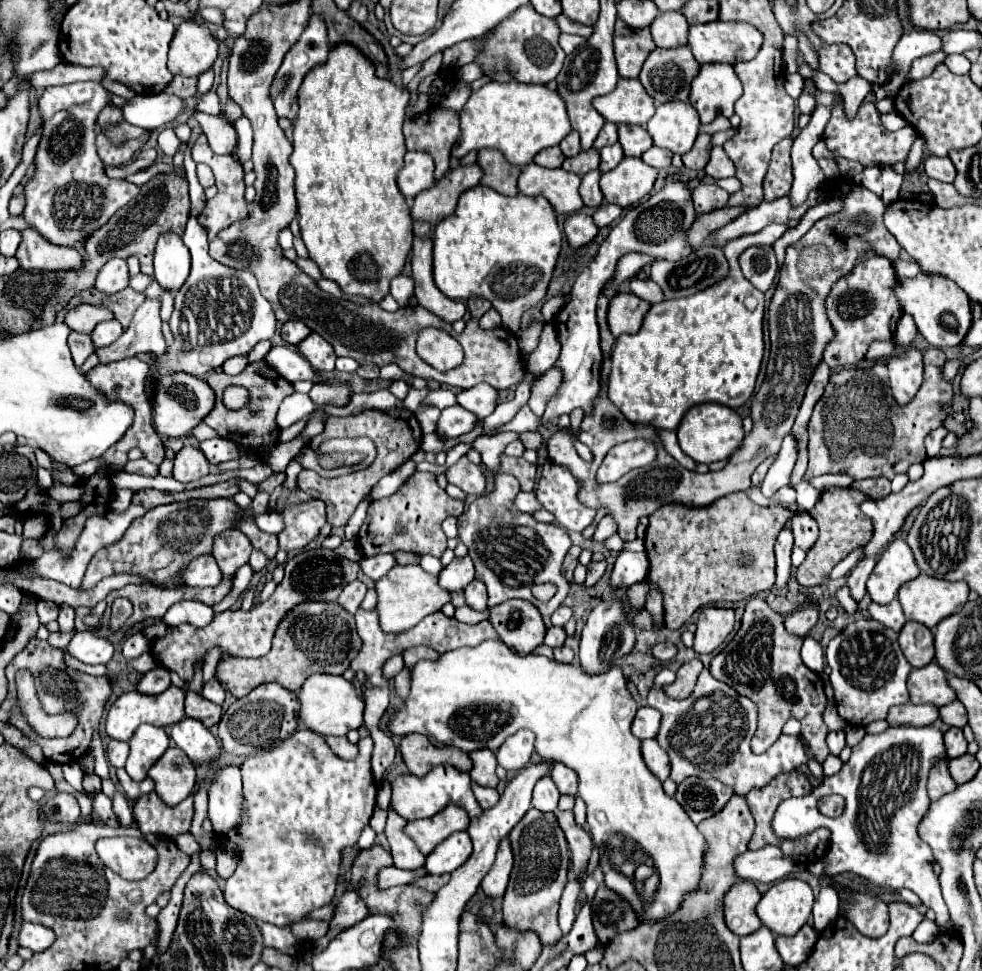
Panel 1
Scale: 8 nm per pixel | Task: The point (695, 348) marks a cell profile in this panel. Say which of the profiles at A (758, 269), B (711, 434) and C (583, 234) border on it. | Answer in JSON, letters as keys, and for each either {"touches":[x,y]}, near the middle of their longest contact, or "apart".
{"A":{"touches":[741,270]},"B":{"touches":[702,403]},"C":"apart"}

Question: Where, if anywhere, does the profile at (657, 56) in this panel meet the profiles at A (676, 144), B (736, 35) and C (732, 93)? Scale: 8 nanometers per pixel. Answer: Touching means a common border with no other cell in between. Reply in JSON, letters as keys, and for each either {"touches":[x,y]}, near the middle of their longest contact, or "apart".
{"A":{"touches":[672,100]},"B":{"touches":[693,55]},"C":{"touches":[692,81]}}

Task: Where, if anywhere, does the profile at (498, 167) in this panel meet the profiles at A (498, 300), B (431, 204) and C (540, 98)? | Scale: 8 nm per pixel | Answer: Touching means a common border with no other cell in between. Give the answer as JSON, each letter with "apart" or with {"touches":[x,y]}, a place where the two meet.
{"A":{"touches":[498,191]},"B":{"touches":[482,172]},"C":{"touches":[503,155]}}

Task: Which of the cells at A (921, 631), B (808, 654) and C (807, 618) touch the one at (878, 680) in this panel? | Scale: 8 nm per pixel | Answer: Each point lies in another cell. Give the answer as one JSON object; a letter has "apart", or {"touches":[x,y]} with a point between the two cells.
{"A":{"touches":[903,652]},"B":{"touches":[824,657]},"C":"apart"}

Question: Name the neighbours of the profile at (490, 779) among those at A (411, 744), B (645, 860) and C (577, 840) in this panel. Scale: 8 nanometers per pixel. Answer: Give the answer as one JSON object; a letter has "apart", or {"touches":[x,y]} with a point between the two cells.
{"A":{"touches":[471,762]},"B":{"touches":[478,748]},"C":"apart"}

